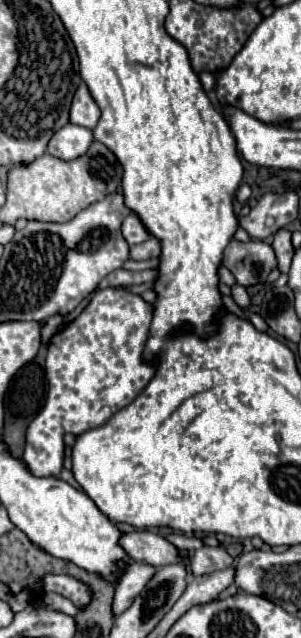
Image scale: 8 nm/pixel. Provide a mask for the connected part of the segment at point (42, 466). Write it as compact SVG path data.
M108 287L98 291L84 307L84 311L68 327L64 327L50 339L44 365L45 375L48 377L48 399L26 429L26 447L22 455L22 461L32 475L58 477L64 457L62 435L66 433L66 429L74 429L74 435L80 435L88 429L104 425L118 409L134 401L134 397L148 385L154 375L154 367L142 361L142 349L148 339L150 321L152 305L142 301L140 295L130 295L122 287Z

